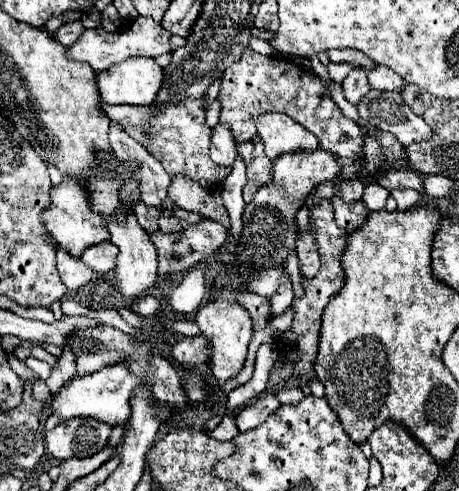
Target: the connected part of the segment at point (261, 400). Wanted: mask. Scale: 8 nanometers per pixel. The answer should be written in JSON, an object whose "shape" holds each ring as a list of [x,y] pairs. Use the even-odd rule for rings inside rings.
{"shape":[[[264,392],[260,394],[252,404],[248,404],[238,416],[236,416],[236,422],[238,422],[238,428],[240,432],[248,432],[248,430],[254,430],[256,426],[260,426],[262,422],[266,422],[266,418],[270,414],[274,414],[274,410],[280,408],[280,402],[276,398],[274,392]]]}

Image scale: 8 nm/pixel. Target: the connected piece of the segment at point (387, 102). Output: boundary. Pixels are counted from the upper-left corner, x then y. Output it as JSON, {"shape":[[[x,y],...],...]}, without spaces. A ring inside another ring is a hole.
{"shape":[[[370,90],[356,108],[368,126],[376,126],[382,132],[394,134],[404,146],[430,140],[432,136],[430,126],[412,112],[398,92]]]}

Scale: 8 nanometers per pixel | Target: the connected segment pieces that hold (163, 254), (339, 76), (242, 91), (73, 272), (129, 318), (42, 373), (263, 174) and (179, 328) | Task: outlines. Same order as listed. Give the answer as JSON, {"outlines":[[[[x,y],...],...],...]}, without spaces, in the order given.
{"outlines":[[[[202,220],[198,226],[190,226],[182,232],[176,234],[162,234],[160,230],[150,234],[150,240],[156,244],[158,248],[158,280],[162,280],[164,276],[172,276],[172,274],[180,274],[190,270],[196,262],[204,260],[206,256],[210,256],[212,252],[216,252],[228,238],[228,230],[214,220]]],[[[330,62],[328,64],[328,72],[330,72],[330,78],[334,80],[334,82],[342,82],[344,78],[346,78],[346,74],[350,72],[350,70],[354,70],[356,66],[352,64],[334,64],[334,62]]],[[[246,48],[242,58],[226,68],[218,98],[222,102],[220,122],[232,126],[236,142],[250,142],[256,136],[254,122],[260,114],[282,112],[314,132],[318,136],[320,148],[344,158],[358,158],[362,152],[360,126],[340,112],[340,108],[328,96],[326,84],[318,76],[302,70],[292,60],[262,56],[252,48]]],[[[58,250],[56,254],[56,268],[60,272],[60,280],[68,290],[78,290],[84,284],[88,284],[92,280],[94,270],[84,264],[82,260],[74,260],[70,254]]],[[[119,308],[116,311],[124,318],[124,320],[132,327],[140,328],[142,326],[142,316],[132,312],[126,308]]],[[[28,356],[26,358],[26,364],[38,374],[38,378],[42,378],[42,380],[46,380],[48,376],[50,376],[50,372],[52,372],[52,368],[50,368],[50,364],[46,364],[46,362],[40,362],[40,360],[36,360],[36,358],[32,358],[32,356]]],[[[262,142],[254,144],[254,158],[252,162],[246,162],[246,168],[248,168],[248,178],[260,186],[264,186],[272,178],[272,160],[268,160],[268,156],[264,154]]],[[[177,321],[173,324],[172,330],[174,334],[182,334],[193,337],[201,334],[198,326],[193,321]]]]}

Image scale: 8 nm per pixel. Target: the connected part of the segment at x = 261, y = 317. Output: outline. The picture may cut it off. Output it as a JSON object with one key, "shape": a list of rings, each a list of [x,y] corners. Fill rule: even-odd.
{"shape":[[[240,292],[236,296],[236,300],[238,300],[238,304],[242,304],[242,308],[246,308],[250,312],[254,330],[260,330],[260,328],[264,328],[268,324],[270,316],[272,316],[270,300],[268,298],[252,294],[252,292]]]}

